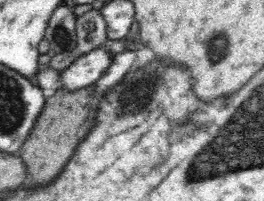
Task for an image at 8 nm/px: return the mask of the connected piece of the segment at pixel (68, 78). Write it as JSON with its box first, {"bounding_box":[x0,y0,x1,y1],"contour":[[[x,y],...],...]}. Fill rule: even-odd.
{"bounding_box":[60,47,113,92],"contour":[[[100,47],[77,57],[60,74],[61,88],[73,92],[73,90],[91,87],[101,78],[103,71],[109,68],[111,60],[113,60],[113,55],[108,54],[105,49]]]}

